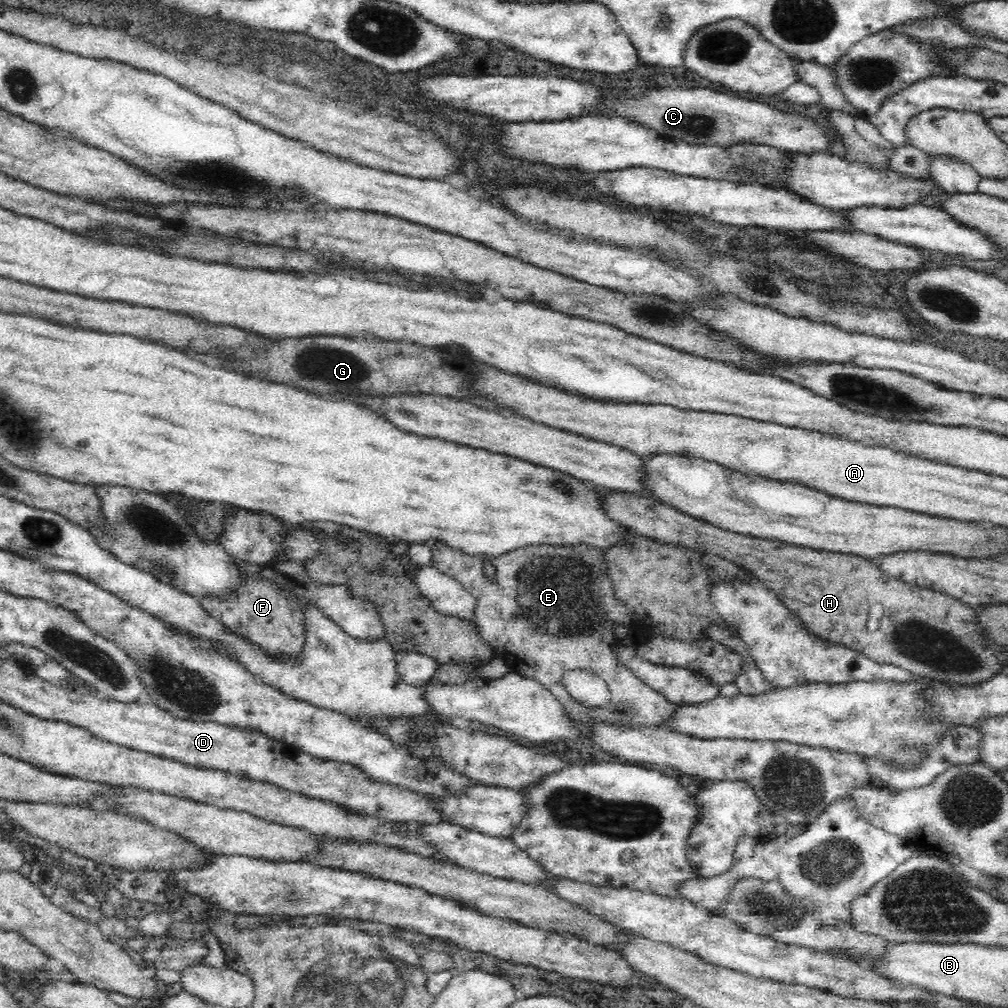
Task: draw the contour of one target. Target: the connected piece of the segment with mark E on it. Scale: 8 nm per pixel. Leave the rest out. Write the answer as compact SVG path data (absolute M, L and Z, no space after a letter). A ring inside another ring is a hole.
M431 544L431 550L433 553L432 566L447 574L448 576L454 577L466 590L471 591L472 595L475 596L477 600L476 608L476 620L477 624L480 625L478 628L479 637L488 646L492 647L493 654L496 658L500 658L505 661L509 666L510 670L516 671L524 676L529 676L530 678L536 679L538 682L542 683L546 689L552 691L554 696L565 704L566 710L569 712L570 718L575 721L586 724L613 724L617 728L638 728L638 727L664 727L669 728L670 720L677 716L679 703L675 703L664 696L662 693L655 691L650 688L647 684L644 684L642 680L636 678L623 664L615 657L614 651L614 639L616 638L616 632L614 631L614 624L625 624L627 627L630 626L631 622L636 620L636 615L633 614L626 608L623 604L620 604L616 599L613 598L613 588L609 578L606 574L606 565L604 565L604 552L597 551L596 553L588 553L587 547L570 547L570 546L557 546L551 547L548 545L522 548L522 552L510 552L510 556L500 556L500 558L494 558L494 560L483 560L480 557L470 557L467 555L462 555L462 553L455 552L454 550L447 547L445 544ZM575 668L590 670L596 676L605 680L610 687L610 692L612 693L612 698L608 702L608 706L604 708L588 708L587 706L582 706L579 702L576 702L570 695L569 692L564 688L562 682L562 675L567 670L572 670Z

